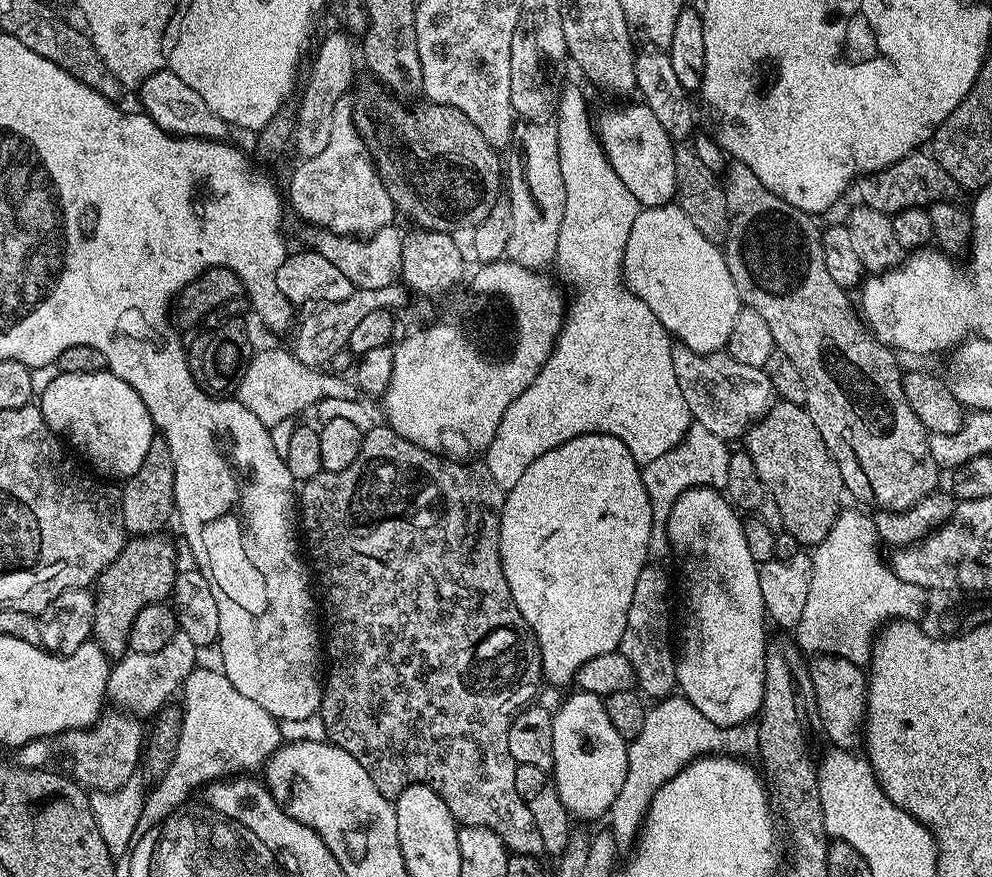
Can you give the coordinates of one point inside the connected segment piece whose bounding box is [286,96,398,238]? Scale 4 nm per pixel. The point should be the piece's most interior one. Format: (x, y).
(340, 190)

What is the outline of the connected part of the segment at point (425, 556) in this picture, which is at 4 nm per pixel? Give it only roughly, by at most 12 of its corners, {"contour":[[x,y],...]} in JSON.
{"contour":[[387,426],[298,492],[327,739],[545,855],[505,489]]}

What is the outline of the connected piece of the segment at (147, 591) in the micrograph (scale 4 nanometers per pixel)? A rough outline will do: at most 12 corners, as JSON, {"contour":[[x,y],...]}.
{"contour":[[129,539],[98,578],[92,636],[124,654],[147,604],[167,601],[176,548]]}

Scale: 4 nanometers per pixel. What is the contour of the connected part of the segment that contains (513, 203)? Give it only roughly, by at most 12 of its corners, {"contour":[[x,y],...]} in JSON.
{"contour":[[520,122],[507,259],[555,261],[566,186],[555,123]]}

